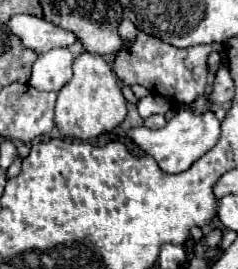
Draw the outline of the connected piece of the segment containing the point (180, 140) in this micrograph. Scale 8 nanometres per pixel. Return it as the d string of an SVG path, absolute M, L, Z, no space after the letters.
M189 110L177 112L165 128L159 130L151 130L147 126L133 126L125 132L125 138L129 138L141 152L145 152L147 156L151 156L159 168L167 174L179 174L185 172L195 160L199 160L205 152L209 152L217 140L219 140L219 120L215 118L215 114L211 110L203 112L203 114L193 114Z

